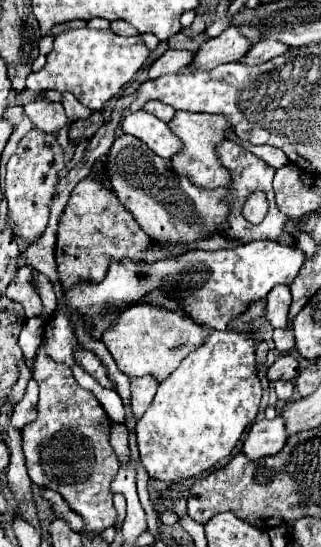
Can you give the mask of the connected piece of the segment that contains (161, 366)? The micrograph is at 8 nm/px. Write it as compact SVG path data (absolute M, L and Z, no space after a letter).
M132 306L124 310L118 320L106 328L106 332L102 332L102 342L110 350L118 368L130 378L152 374L156 380L164 380L180 366L180 360L184 360L188 352L204 344L208 334L208 328L196 324L194 320L184 320L180 314L162 308Z

